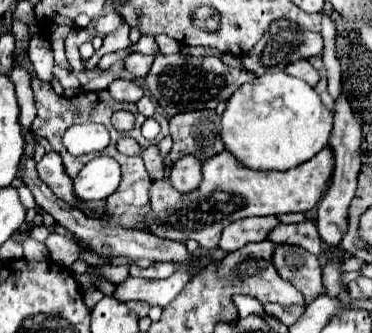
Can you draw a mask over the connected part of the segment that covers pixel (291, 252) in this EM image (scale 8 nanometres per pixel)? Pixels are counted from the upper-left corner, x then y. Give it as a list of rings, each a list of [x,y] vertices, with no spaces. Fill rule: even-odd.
[[[276,244],[272,262],[280,278],[294,284],[310,304],[322,290],[322,266],[318,256],[292,244]]]

